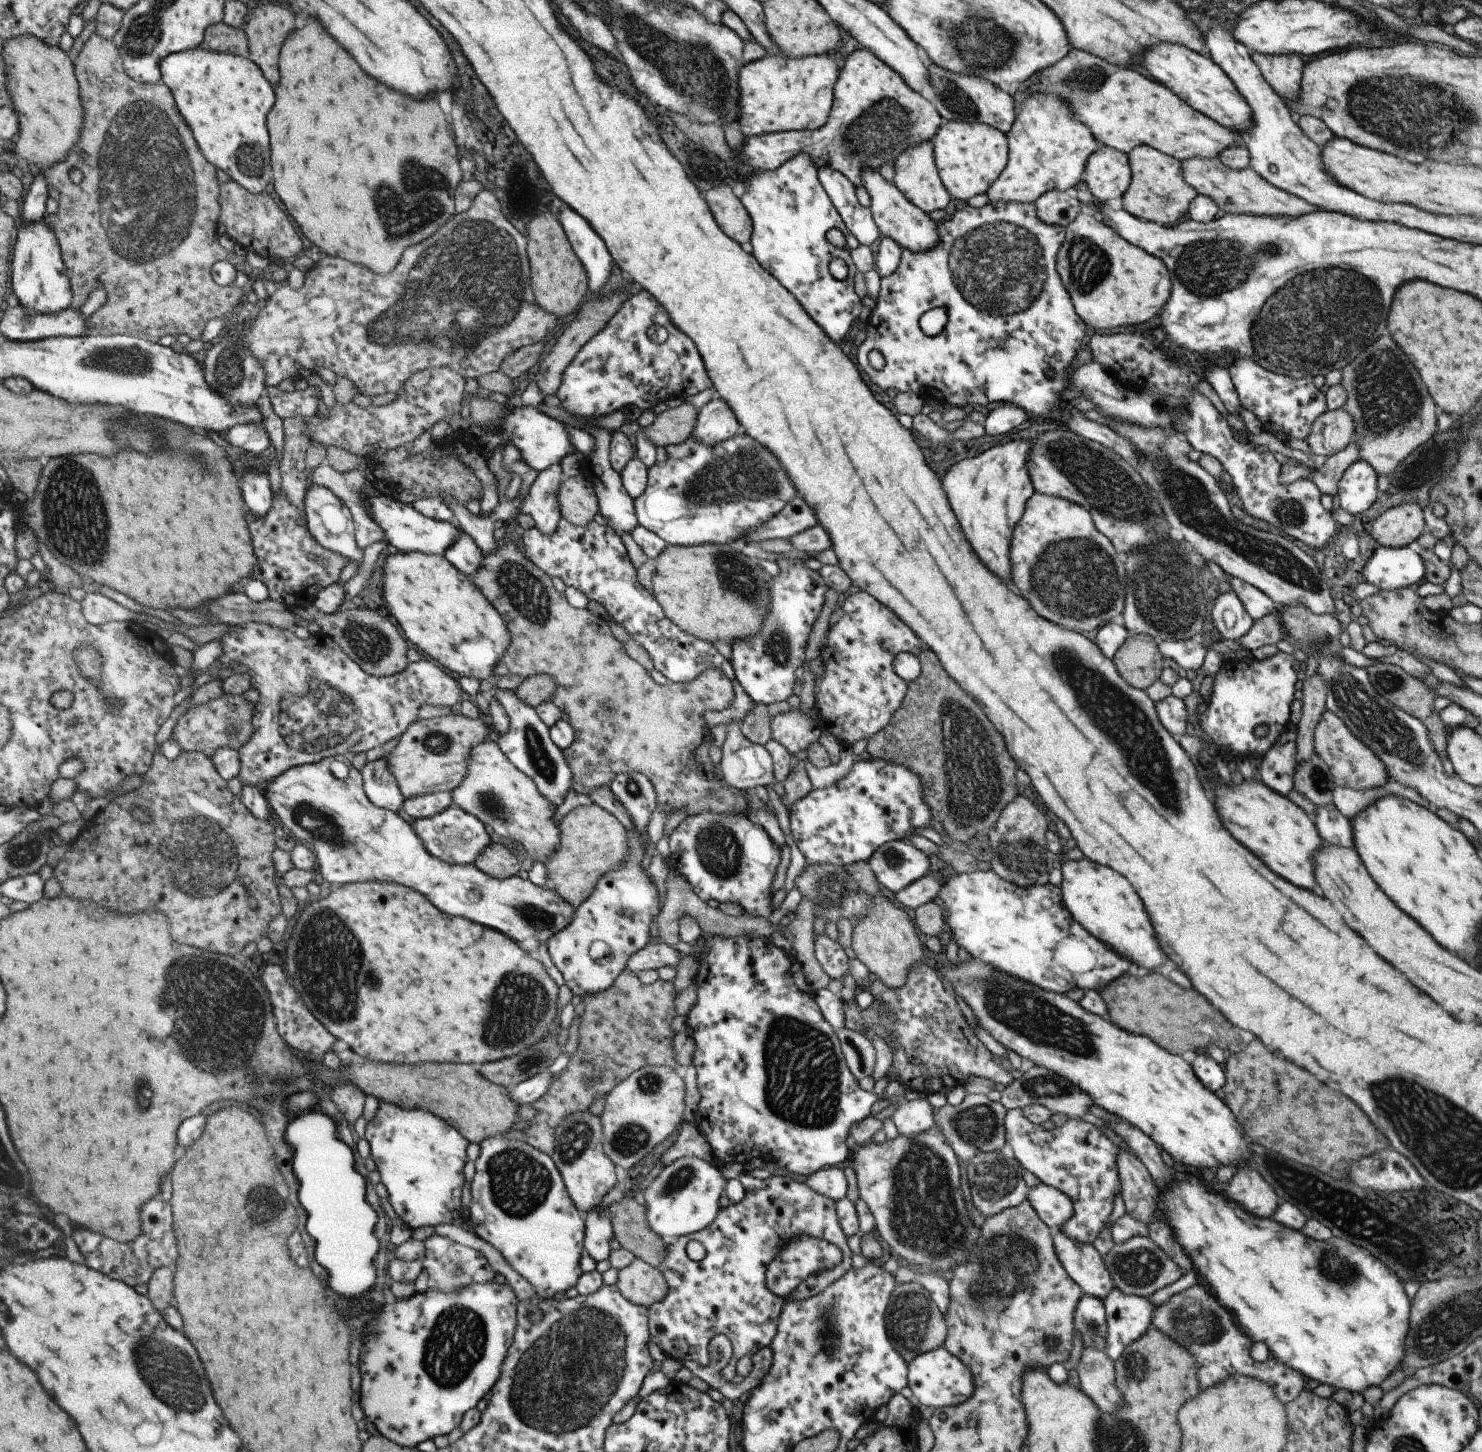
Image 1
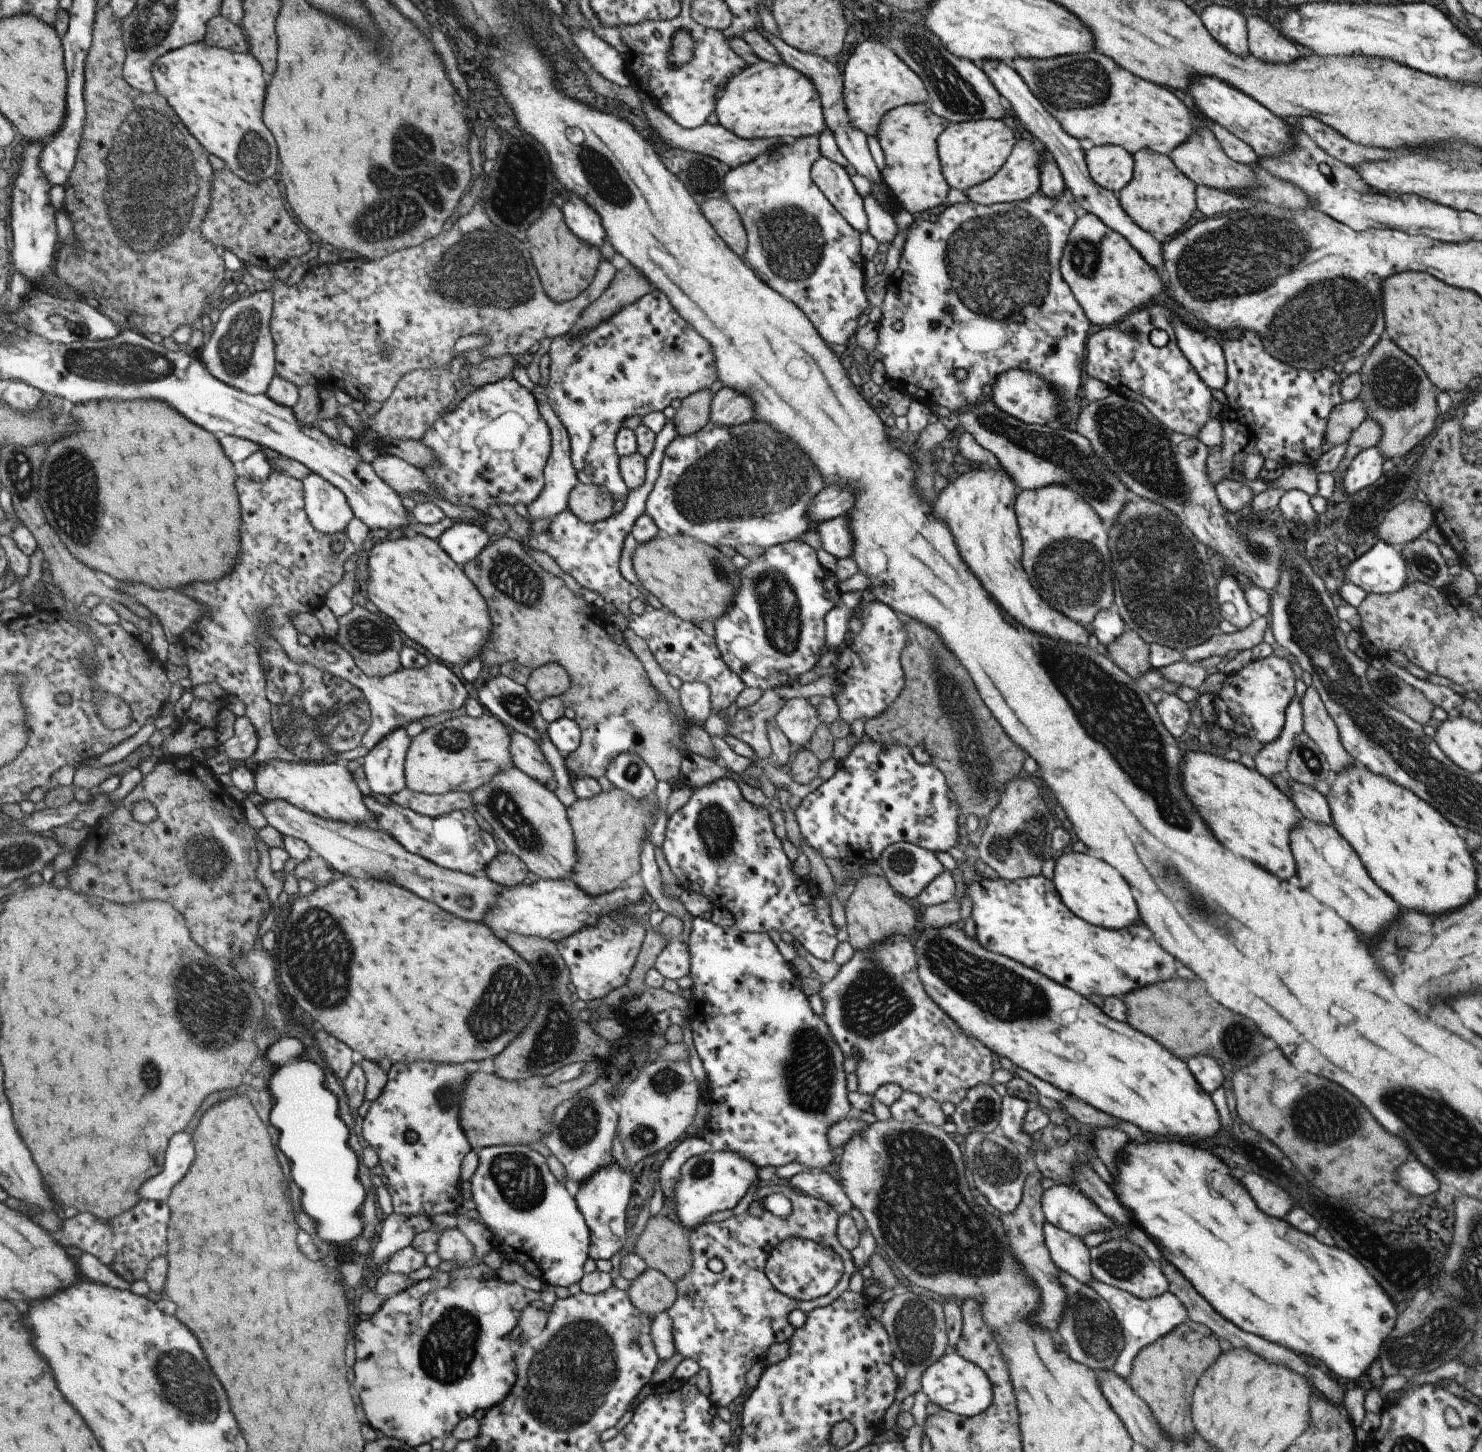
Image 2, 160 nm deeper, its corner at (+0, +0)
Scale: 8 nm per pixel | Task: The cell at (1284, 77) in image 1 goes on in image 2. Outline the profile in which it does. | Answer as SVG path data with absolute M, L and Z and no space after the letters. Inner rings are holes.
M1258 15L1245 17L1248 52L1264 63L1290 63L1299 54L1295 43Z

